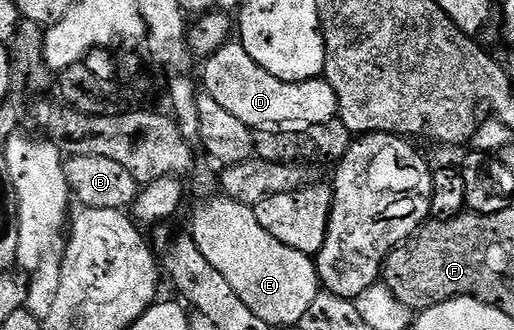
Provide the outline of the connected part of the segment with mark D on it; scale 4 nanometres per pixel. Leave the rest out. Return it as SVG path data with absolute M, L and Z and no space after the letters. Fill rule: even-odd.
M238 42L223 44L203 64L203 91L214 98L222 110L234 114L234 118L248 128L280 130L285 126L311 126L337 119L338 98L327 80L317 78L297 84L282 82L274 78L274 74L266 74L266 70L262 70L262 66L258 66L258 62L254 62Z

